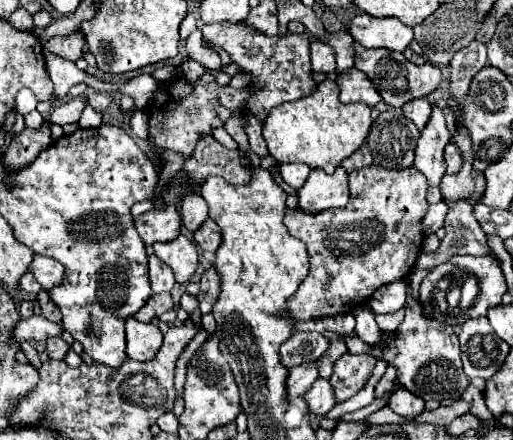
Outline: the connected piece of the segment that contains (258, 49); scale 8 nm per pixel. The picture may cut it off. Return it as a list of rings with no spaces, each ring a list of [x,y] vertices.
[[[243,22],[229,24],[209,24],[203,26],[203,40],[211,46],[217,46],[225,50],[231,60],[247,74],[253,76],[255,94],[249,98],[245,112],[257,114],[261,120],[267,118],[269,110],[273,106],[279,106],[283,102],[303,98],[315,90],[315,80],[311,78],[311,62],[309,62],[309,36],[307,34],[291,34],[287,32],[283,38],[279,36],[265,36],[249,30]]]

